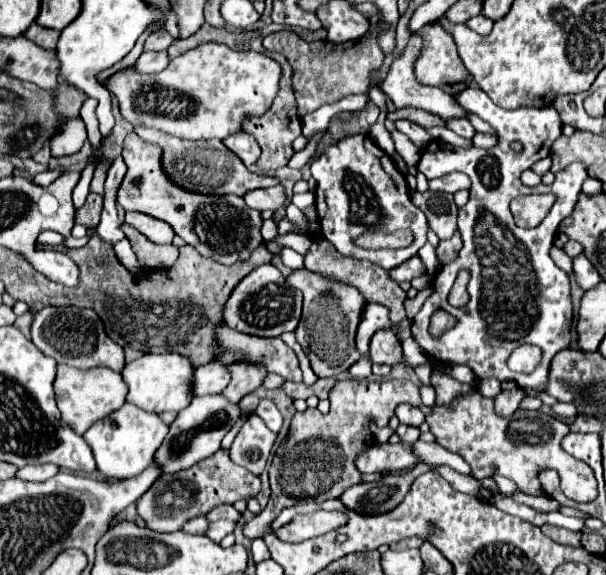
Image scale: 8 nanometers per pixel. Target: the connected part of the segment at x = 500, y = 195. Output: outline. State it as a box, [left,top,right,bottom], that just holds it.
[412,88,588,390]

